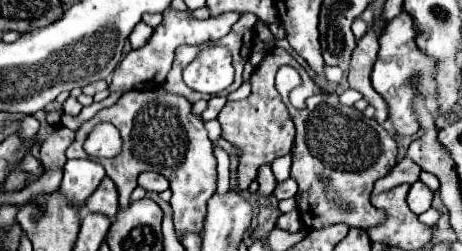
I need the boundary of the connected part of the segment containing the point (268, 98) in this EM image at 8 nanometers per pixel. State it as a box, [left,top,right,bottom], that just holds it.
[219,46,320,192]

